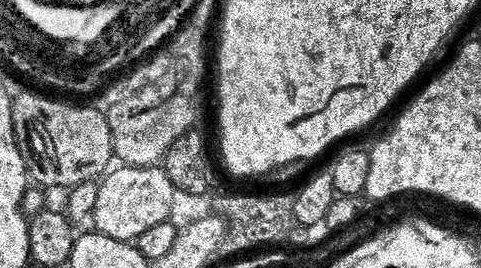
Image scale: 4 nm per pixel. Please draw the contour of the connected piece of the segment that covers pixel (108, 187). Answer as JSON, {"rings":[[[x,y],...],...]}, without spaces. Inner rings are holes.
{"rings":[[[117,166],[100,181],[99,198],[96,199],[91,224],[107,238],[135,242],[146,230],[166,223],[173,212],[173,199],[179,193],[173,188],[164,167],[130,168]]]}

